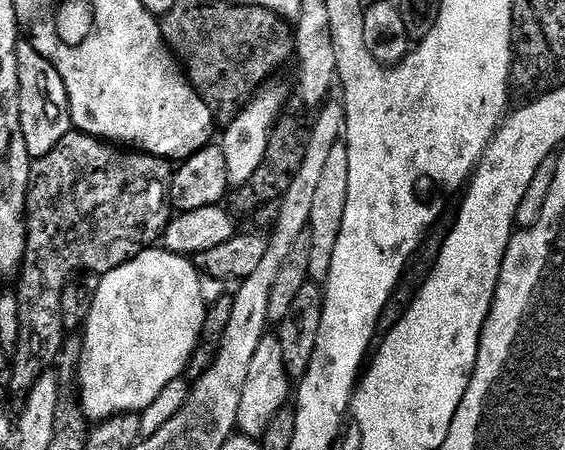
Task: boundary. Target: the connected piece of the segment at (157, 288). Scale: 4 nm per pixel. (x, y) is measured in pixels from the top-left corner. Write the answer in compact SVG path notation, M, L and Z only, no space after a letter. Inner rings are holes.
M153 246L137 254L133 260L127 260L125 264L118 265L113 272L105 272L99 277L100 289L94 294L88 314L88 322L84 330L84 361L80 364L80 388L84 392L84 406L88 410L86 414L91 421L103 421L122 413L143 412L172 380L179 380L185 375L192 353L201 343L202 333L205 331L205 320L210 309L209 301L204 301L204 280L200 277L199 270L188 260L191 259L187 255L167 251L160 246Z

